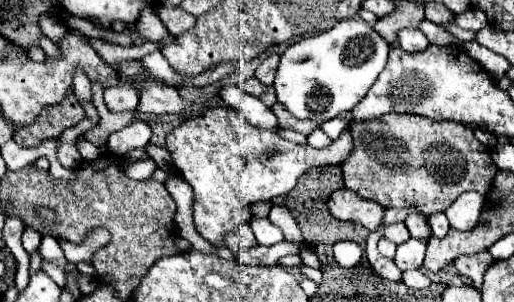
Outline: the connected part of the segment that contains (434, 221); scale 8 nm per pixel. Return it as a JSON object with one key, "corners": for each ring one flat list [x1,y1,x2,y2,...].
{"corners":[[437,212,437,214,429,216,429,224,431,224,431,230,433,230,435,238,443,238,449,232,449,220,443,212]]}

